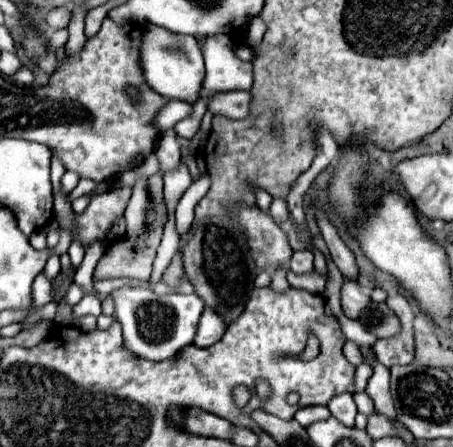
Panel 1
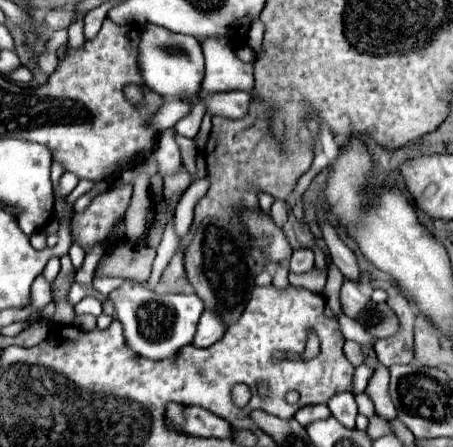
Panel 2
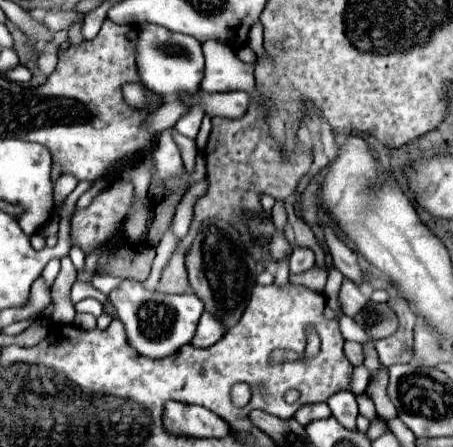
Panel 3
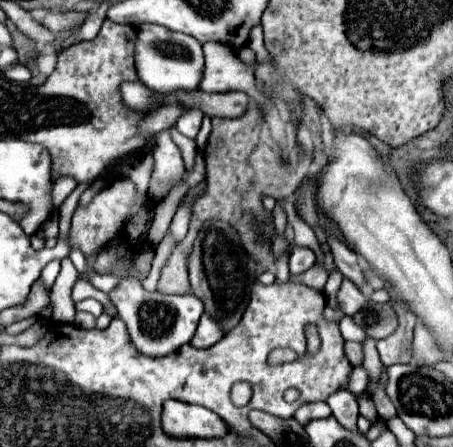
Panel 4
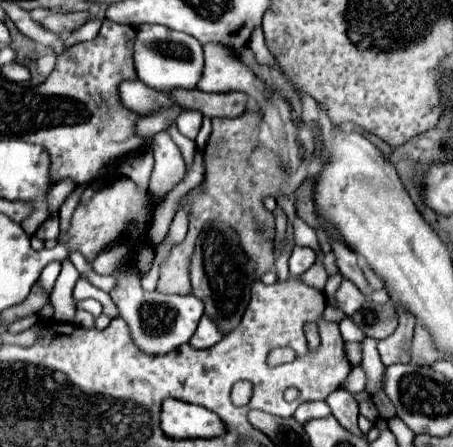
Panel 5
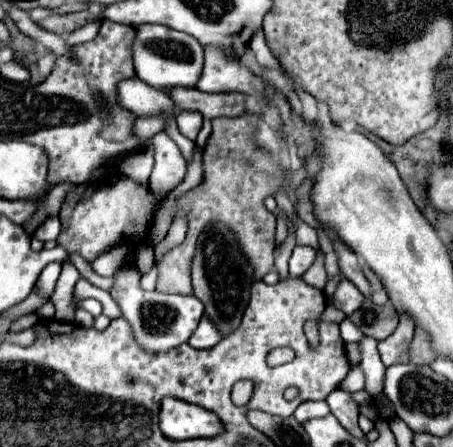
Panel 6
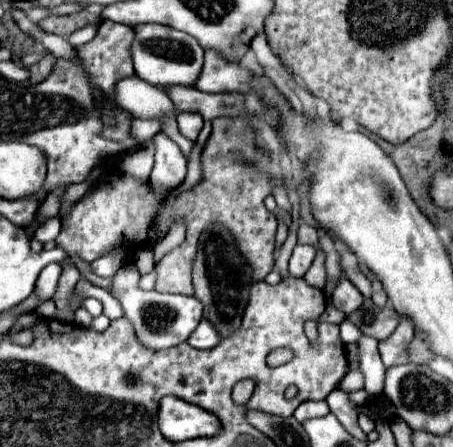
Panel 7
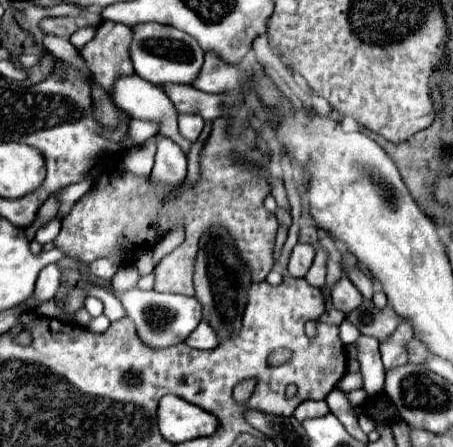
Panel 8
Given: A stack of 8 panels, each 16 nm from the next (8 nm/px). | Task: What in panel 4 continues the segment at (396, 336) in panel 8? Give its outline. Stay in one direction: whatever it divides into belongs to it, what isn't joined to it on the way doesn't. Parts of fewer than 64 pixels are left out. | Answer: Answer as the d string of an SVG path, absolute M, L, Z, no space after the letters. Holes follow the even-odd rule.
M390 300L396 314L398 314L398 328L392 336L378 340L378 352L380 352L380 360L384 366L392 366L392 364L404 364L410 362L410 346L412 346L412 330L416 324L416 316L400 302Z

